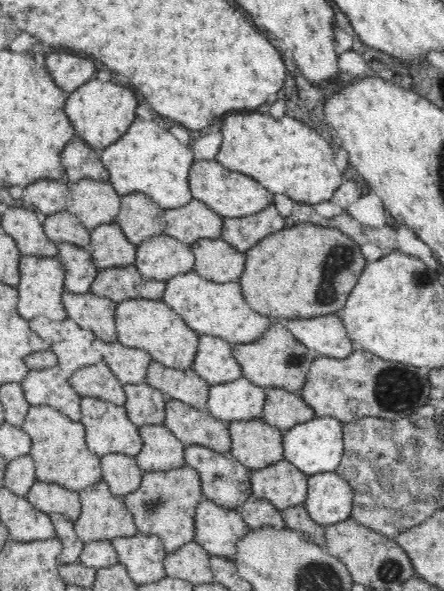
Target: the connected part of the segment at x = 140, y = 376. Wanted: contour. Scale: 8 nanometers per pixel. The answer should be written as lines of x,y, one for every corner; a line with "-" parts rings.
95,339
93,347
102,353
104,362
123,384
140,384
146,381
149,364
153,358
148,351
126,347
120,342
104,343

